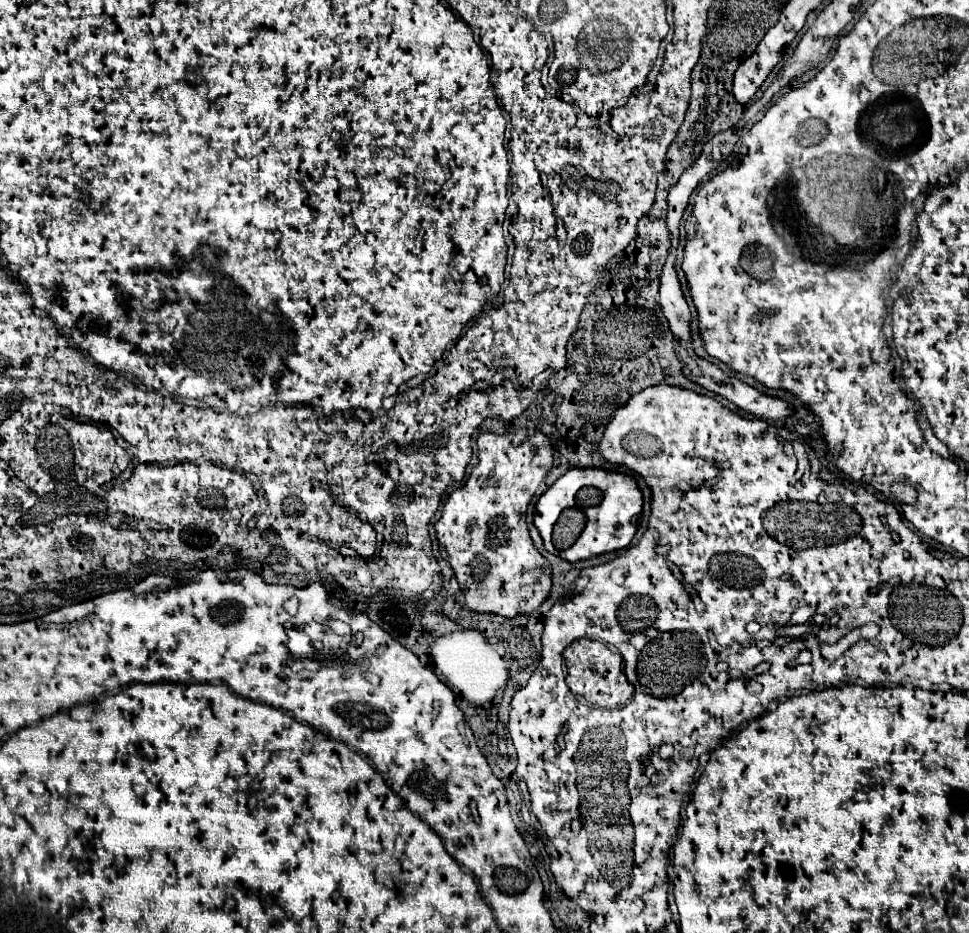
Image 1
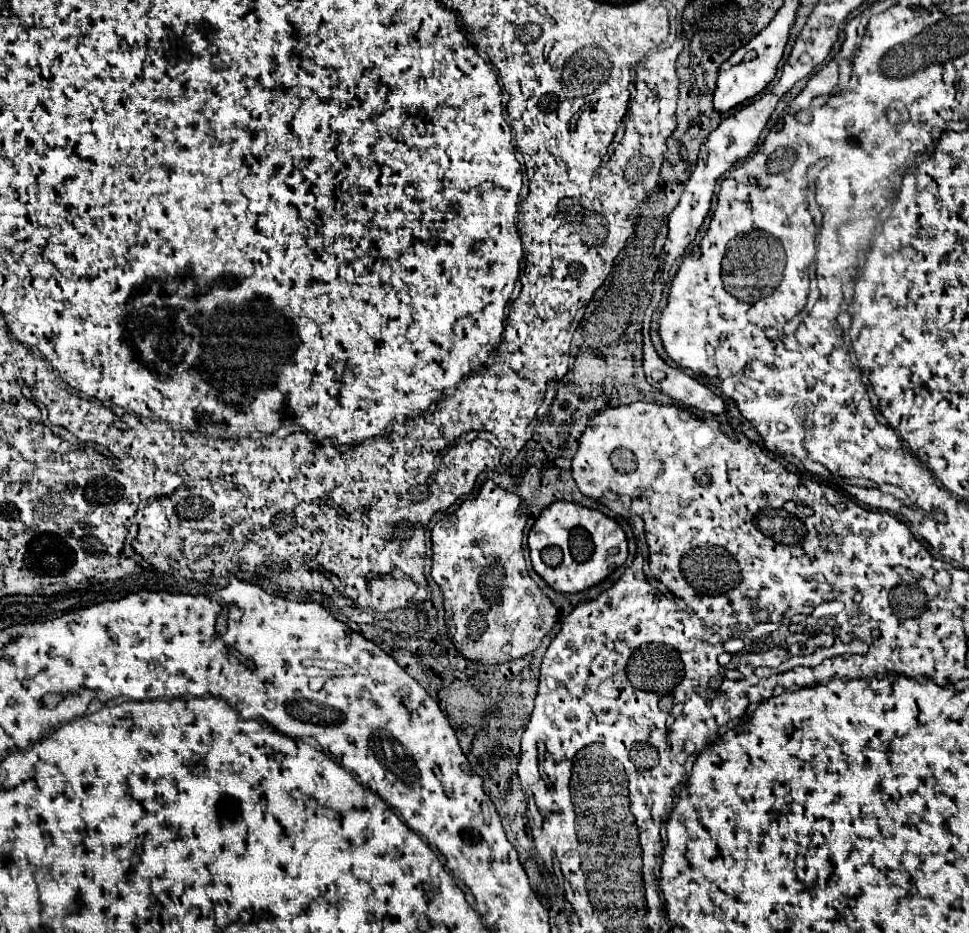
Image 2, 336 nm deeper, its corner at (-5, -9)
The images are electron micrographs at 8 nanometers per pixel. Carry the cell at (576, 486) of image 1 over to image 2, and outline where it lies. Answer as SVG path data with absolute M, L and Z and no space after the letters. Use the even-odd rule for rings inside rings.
M555 501L543 509L539 519L529 531L529 551L533 569L555 589L561 593L583 591L599 581L603 581L609 573L625 563L627 555L627 537L621 525L607 517L597 509L583 507L573 501ZM545 547L559 547L563 551L563 561L557 567L545 565L541 559L541 551Z

